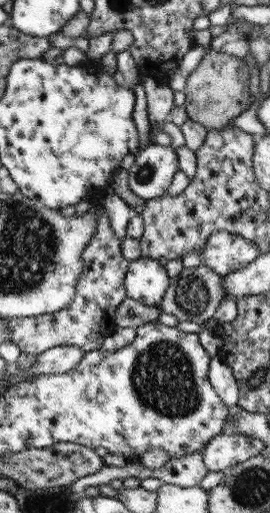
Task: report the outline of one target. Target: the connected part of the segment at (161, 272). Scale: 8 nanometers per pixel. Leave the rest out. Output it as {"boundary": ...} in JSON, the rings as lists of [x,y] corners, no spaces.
{"boundary":[[[141,256],[130,262],[124,287],[128,297],[147,306],[157,307],[165,296],[171,280],[158,260]]]}

